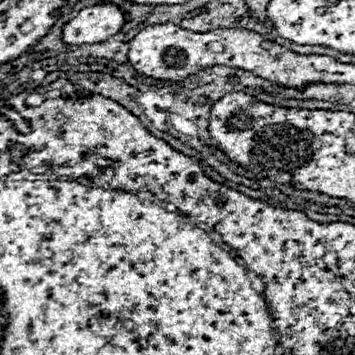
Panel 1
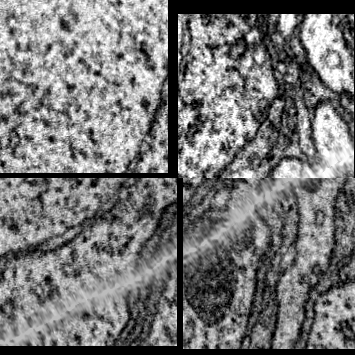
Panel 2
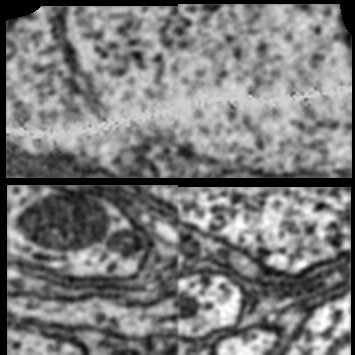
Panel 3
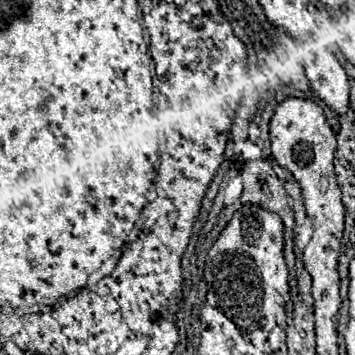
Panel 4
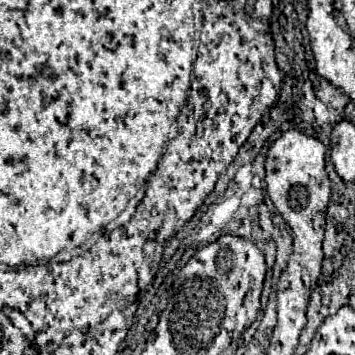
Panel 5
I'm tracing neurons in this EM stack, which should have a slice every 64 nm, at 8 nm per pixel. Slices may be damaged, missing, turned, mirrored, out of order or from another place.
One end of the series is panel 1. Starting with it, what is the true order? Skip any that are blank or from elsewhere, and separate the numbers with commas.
1, 2, 4, 3, 5

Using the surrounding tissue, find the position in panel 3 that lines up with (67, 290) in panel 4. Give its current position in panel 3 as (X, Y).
(77, 53)

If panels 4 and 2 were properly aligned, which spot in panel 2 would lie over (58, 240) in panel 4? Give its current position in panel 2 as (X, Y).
(29, 198)

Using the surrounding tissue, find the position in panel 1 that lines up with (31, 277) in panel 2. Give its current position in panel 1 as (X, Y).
(296, 303)

